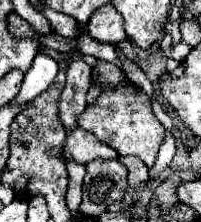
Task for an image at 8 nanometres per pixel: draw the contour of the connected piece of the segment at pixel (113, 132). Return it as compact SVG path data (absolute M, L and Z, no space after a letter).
M124 83L120 89L102 89L98 101L86 105L80 121L76 121L80 129L86 129L98 141L110 145L118 155L136 155L140 157L146 167L152 167L158 155L158 147L164 139L164 127L154 117L150 107L150 97L136 85Z

